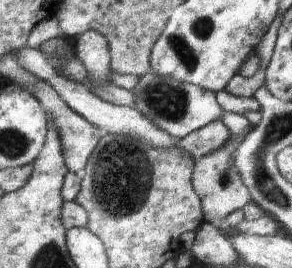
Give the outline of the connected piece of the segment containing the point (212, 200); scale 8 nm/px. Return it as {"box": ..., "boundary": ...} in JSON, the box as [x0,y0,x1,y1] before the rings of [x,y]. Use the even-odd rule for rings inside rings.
{"box":[193,135,252,223],"boundary":[[[232,135],[231,142],[227,142],[227,146],[222,146],[213,154],[198,158],[194,162],[193,185],[201,199],[206,223],[224,222],[225,217],[233,210],[239,210],[252,201],[251,191],[247,190],[247,186],[243,184],[243,179],[237,174],[237,168],[231,164],[233,154],[235,154],[237,146],[243,142],[243,138],[244,136]]]}

